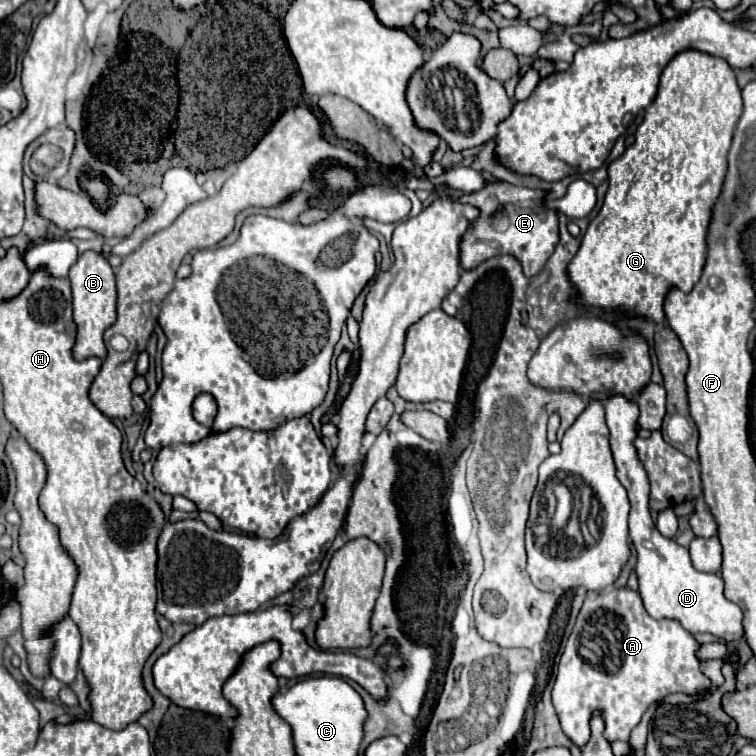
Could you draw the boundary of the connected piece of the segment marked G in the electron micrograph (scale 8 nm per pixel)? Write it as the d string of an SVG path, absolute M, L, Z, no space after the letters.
M693 48L671 58L661 72L657 96L645 110L643 122L635 132L635 142L623 156L609 164L609 190L605 202L591 220L581 248L569 264L569 276L585 306L599 306L611 316L615 316L619 308L633 310L641 306L641 314L651 316L655 322L663 322L663 300L667 290L677 286L683 292L691 292L703 272L711 208L721 192L727 172L727 152L741 112L743 100L735 68L723 58Z

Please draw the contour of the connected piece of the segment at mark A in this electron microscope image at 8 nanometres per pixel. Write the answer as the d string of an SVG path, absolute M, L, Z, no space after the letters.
M605 588L599 594L587 594L585 604L577 616L573 632L565 644L565 650L559 660L555 684L553 684L553 706L561 720L563 732L583 748L589 740L589 716L593 710L601 710L605 718L605 738L613 740L629 740L631 730L641 722L643 712L651 702L661 700L669 694L683 692L687 696L695 696L697 692L709 688L709 678L701 674L699 660L695 658L695 650L699 644L695 638L683 630L677 620L655 620L651 618L637 592L627 588Z

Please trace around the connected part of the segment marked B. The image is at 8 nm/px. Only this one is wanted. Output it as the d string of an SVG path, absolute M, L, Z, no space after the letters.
M87 250L79 254L77 262L71 266L69 280L73 288L73 318L77 324L77 344L73 348L73 356L75 360L83 360L89 356L105 358L107 348L103 344L103 332L115 322L115 302L117 302L115 272L101 252Z

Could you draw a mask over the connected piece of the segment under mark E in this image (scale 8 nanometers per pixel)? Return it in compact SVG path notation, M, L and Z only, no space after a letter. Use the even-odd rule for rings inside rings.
M489 182L483 190L463 196L459 200L469 202L481 210L479 220L469 228L469 232L461 240L461 268L465 270L477 266L489 256L505 252L513 254L521 262L525 276L535 276L551 256L555 244L559 242L555 210L541 208L541 202L545 200L541 190L517 188L503 182Z

